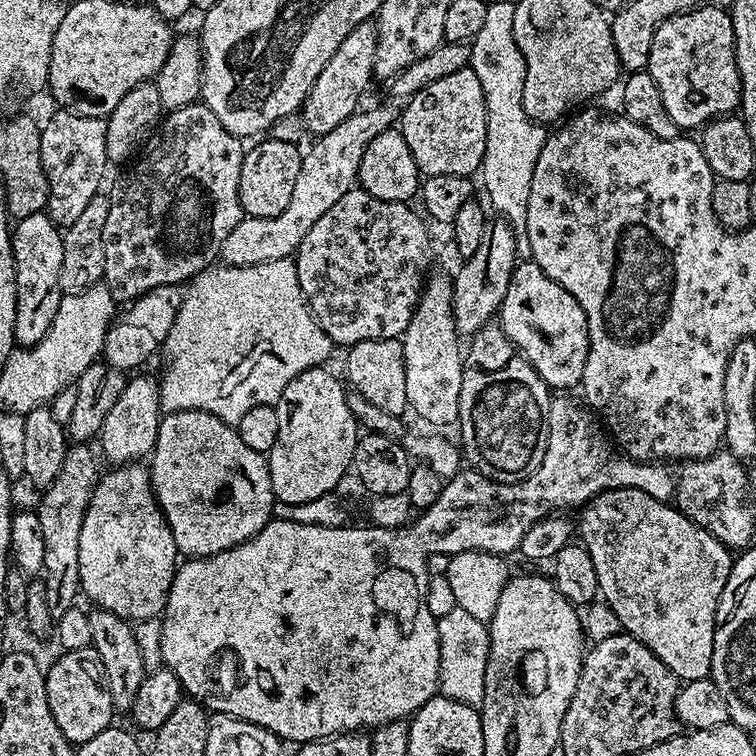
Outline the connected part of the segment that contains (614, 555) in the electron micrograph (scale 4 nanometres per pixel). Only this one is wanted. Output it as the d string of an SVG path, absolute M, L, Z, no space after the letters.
M627 486L613 487L610 492L600 492L595 498L583 505L580 516L580 536L585 548L587 548L590 558L594 558L594 570L598 570L598 586L602 600L610 605L614 613L618 616L618 622L627 635L638 638L653 654L668 667L681 681L706 680L709 679L712 670L712 655L714 654L714 630L716 629L716 611L718 602L722 598L722 590L730 578L730 570L734 559L733 553L723 544L714 538L706 530L699 528L686 513L671 503L661 499L655 500L648 493L643 493L641 489L630 489Z

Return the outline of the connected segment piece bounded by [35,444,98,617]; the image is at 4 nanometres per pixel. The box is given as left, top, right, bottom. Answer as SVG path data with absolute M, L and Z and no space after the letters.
M72 444L62 458L62 470L58 470L54 482L43 489L40 505L35 509L38 522L42 522L42 542L46 545L46 558L42 579L46 586L46 606L53 617L66 614L77 603L76 596L81 595L78 578L78 538L82 534L82 524L86 510L90 506L92 492L96 489L98 471L96 472L95 451L91 452L88 444Z

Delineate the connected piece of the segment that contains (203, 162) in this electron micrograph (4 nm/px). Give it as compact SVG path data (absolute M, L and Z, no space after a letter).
M203 102L188 104L185 108L171 109L163 117L155 140L156 145L140 161L137 159L131 165L131 167L133 166L132 172L126 173L124 181L117 186L116 193L111 193L108 202L108 213L106 214L106 226L102 226L102 254L106 254L106 266L104 267L102 282L108 287L113 301L116 302L120 302L120 300L131 302L147 292L154 292L156 287L166 286L167 284L180 286L191 280L193 276L209 267L219 257L220 247L226 241L226 236L246 216L244 209L240 206L240 175L242 174L242 162L246 151L245 141L239 136L230 134L230 130L226 130L226 126L222 126L222 122L218 122L216 115Z

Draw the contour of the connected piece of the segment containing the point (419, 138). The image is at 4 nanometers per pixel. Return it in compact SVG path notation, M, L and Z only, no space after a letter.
M471 66L454 70L454 74L407 97L398 127L424 176L479 173L486 154L486 98L478 74Z

